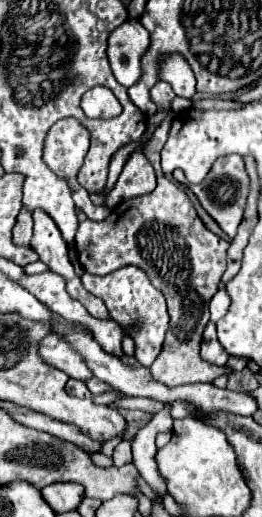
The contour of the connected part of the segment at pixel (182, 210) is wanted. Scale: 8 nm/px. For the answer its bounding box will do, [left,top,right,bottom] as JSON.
[74,117,230,387]

